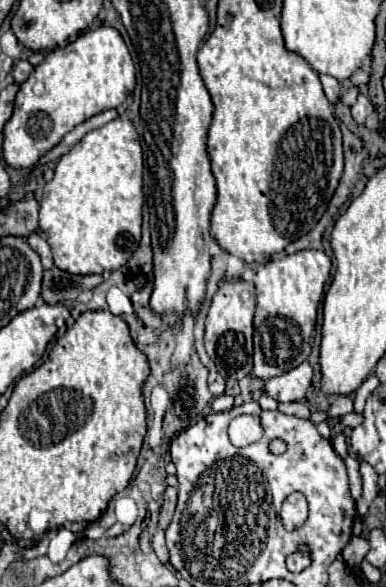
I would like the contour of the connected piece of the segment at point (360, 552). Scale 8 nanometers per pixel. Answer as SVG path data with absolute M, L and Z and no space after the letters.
M352 537L350 543L344 547L342 555L344 555L346 563L348 563L352 569L356 569L356 567L360 565L360 561L366 557L366 553L368 553L369 550L370 545L366 539L362 539L362 537Z

